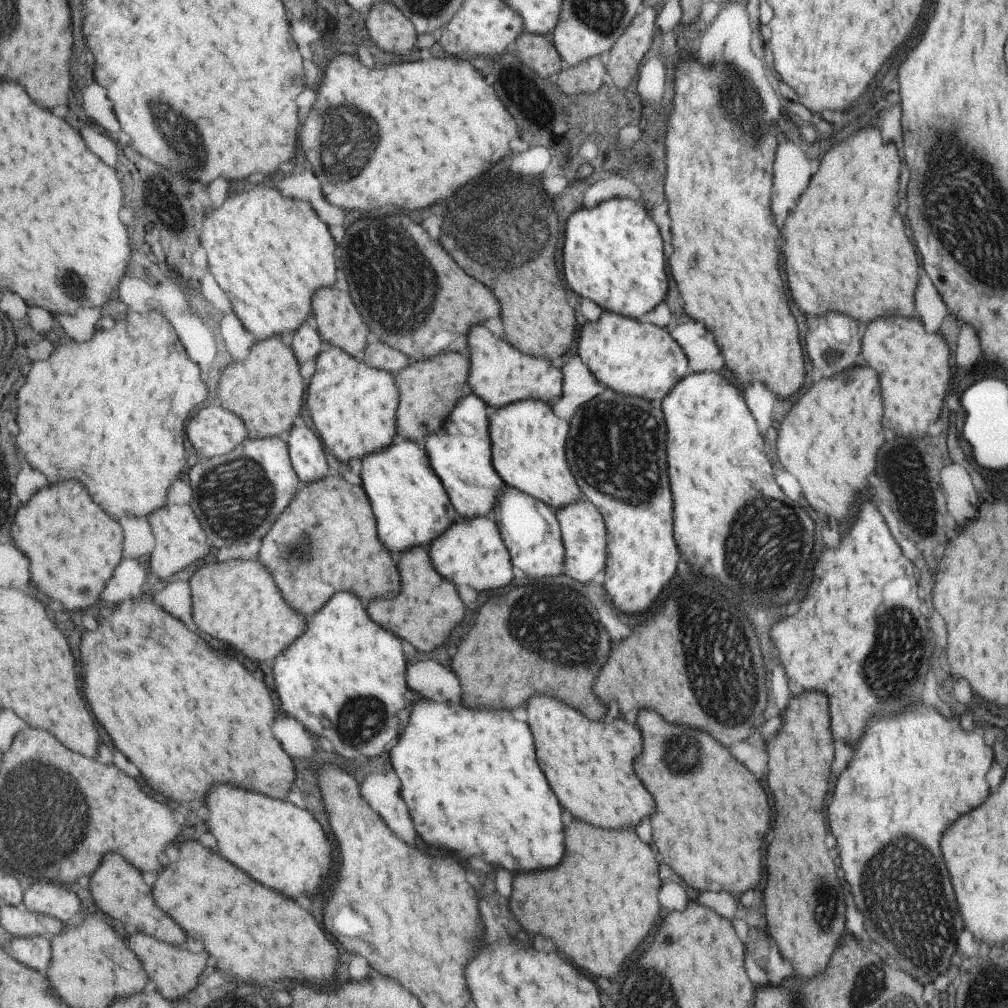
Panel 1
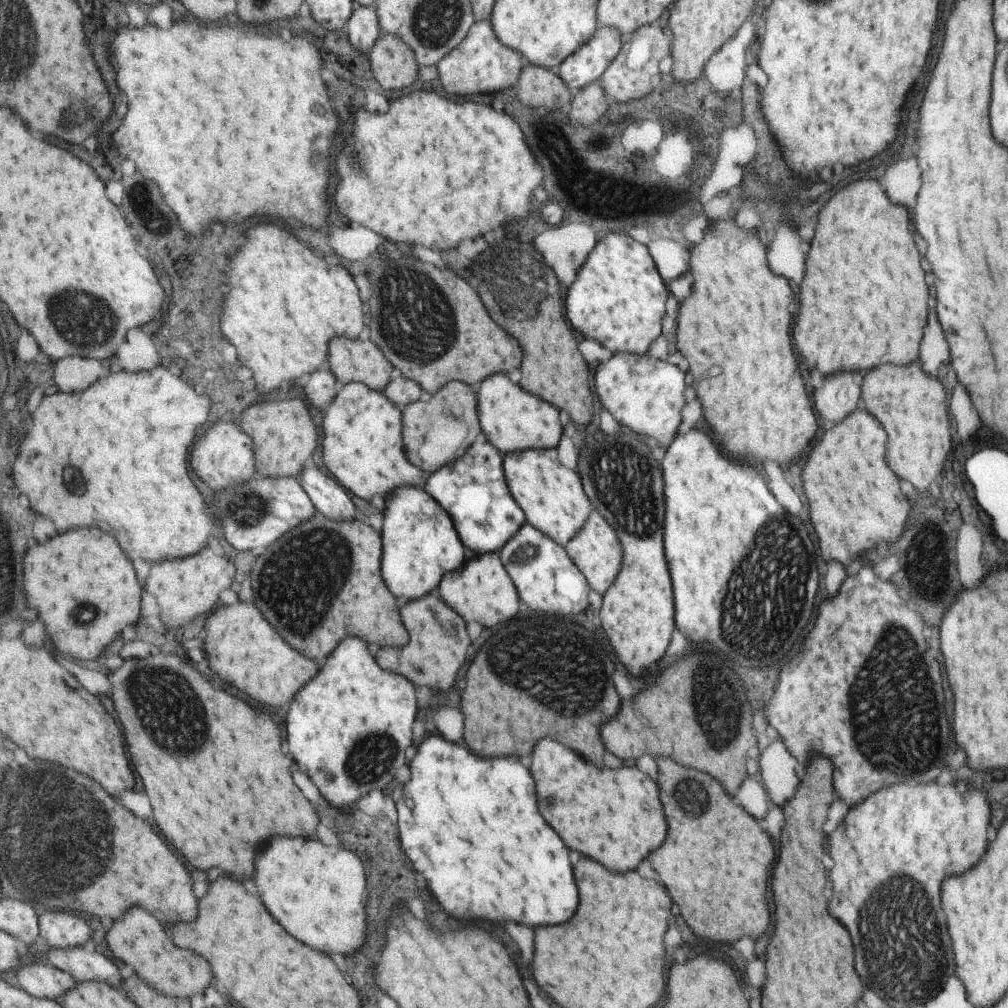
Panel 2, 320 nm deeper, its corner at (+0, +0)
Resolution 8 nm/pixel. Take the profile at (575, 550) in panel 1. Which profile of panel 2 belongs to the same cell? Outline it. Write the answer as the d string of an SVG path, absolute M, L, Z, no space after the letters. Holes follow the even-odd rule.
M595 509L588 516L580 532L565 545L564 550L574 564L587 577L590 587L603 596L611 586L620 569L622 548L615 531Z

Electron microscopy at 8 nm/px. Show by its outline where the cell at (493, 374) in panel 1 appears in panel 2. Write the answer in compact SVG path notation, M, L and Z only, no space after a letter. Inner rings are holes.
M497 373L485 379L479 388L478 400L483 436L501 451L502 456L528 449L549 450L557 446L562 434L559 410L525 392L519 384L512 384L507 376Z

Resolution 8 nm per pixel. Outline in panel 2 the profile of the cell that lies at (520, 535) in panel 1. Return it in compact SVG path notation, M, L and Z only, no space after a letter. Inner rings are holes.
M528 522L519 528L511 540L500 548L501 564L514 584L519 600L531 610L539 610L545 614L559 614L571 616L583 612L589 594L588 582L583 578L583 573L576 567L563 547L556 541L541 534Z

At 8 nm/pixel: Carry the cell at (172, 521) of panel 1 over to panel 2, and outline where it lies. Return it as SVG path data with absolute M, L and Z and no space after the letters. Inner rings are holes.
M205 547L199 555L187 559L161 561L152 565L150 574L145 582L145 589L156 598L161 610L161 622L171 628L181 628L199 616L210 616L213 608L219 604L219 594L235 585L237 568L223 555L215 554L213 547Z

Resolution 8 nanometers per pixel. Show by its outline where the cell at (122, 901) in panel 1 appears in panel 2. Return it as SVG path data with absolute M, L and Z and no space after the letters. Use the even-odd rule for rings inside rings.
M141 907L132 908L129 916L121 920L121 924L113 926L113 932L109 932L109 946L113 950L113 956L123 963L131 964L136 969L135 974L140 977L153 989L156 989L166 997L193 998L195 994L205 994L209 988L213 976L211 964L195 954L181 950L172 935L167 932L167 928L161 926L157 918L153 918L152 913Z

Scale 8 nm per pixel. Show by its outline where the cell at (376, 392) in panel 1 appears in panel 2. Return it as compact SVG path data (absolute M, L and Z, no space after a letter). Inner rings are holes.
M363 383L340 386L337 400L333 402L333 408L329 406L322 426L325 431L325 438L322 440L324 464L354 495L365 500L373 500L375 496L382 496L387 500L393 490L401 487L422 487L423 469L407 460L405 452L403 410L390 401L383 392L373 390Z

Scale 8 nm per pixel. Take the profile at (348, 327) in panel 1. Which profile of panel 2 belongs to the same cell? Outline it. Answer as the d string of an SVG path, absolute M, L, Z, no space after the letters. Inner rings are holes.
M336 337L330 344L328 360L328 367L337 376L340 386L349 383L363 383L373 390L384 392L398 374L393 363L371 339L363 341Z

